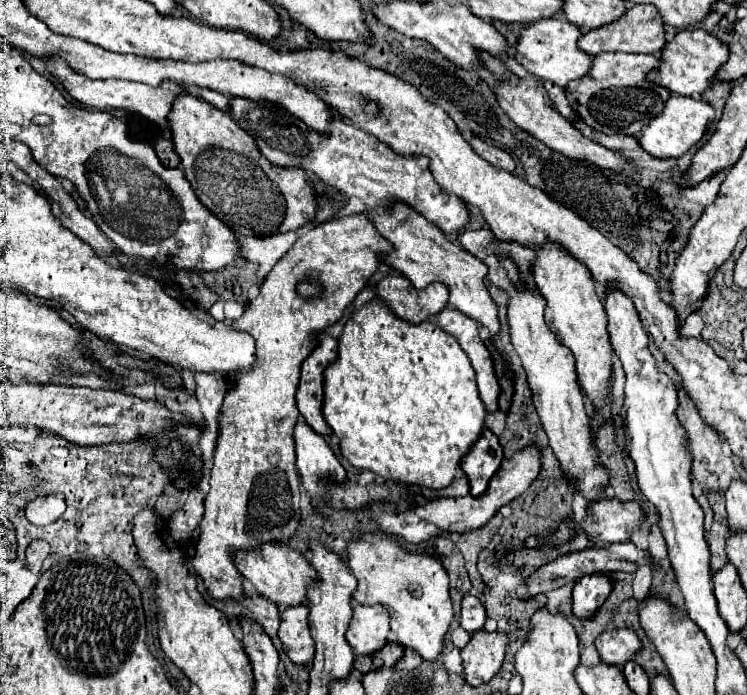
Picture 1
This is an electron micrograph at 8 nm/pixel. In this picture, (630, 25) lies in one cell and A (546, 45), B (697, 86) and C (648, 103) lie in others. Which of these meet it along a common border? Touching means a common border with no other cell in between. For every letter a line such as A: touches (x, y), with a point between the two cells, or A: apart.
A: touches (582, 49)
B: touches (661, 49)
C: touches (627, 52)

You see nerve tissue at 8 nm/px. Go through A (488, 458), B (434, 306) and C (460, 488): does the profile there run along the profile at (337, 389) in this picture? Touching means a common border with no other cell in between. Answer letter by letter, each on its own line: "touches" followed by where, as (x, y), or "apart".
A: touches (469, 449)
B: touches (397, 315)
C: touches (452, 480)

